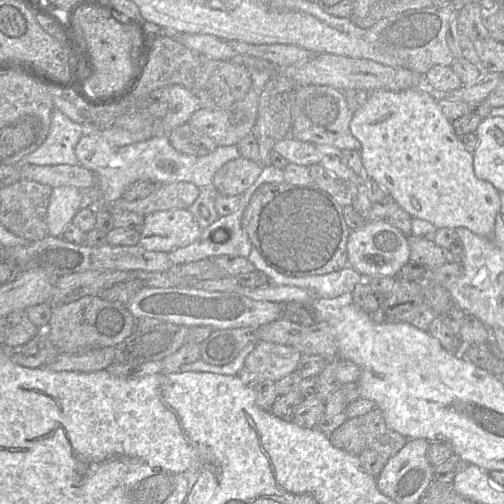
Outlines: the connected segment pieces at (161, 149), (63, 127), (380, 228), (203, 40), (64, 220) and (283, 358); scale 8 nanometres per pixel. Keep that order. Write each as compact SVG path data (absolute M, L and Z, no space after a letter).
M163 135L117 149L115 158L106 167L93 172L96 175L96 186L101 191L101 205L111 205L116 200L123 198L127 188L139 180L150 180L162 184L187 181L200 189L212 187L216 172L225 163L240 156L237 145L218 146L209 155L201 157L182 154L173 148L167 135Z
M58 109L51 114L51 127L45 141L22 163L33 165L80 165L75 147L86 128L71 121Z
M366 221L359 229L350 232L347 242L348 265L364 276L398 277L400 269L410 260L407 236L399 229L384 221Z
M180 34L180 43L210 59L231 61L238 54L224 40L209 34Z
M59 186L52 190L47 213L48 231L51 236L60 237L66 225L72 222L81 208L82 194L78 188Z
M257 341L244 367L256 375L258 382L276 382L296 370L301 356L295 346Z

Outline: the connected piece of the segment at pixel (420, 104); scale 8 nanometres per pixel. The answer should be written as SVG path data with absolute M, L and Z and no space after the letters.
M424 86L402 91L370 92L364 104L353 113L350 130L361 143L363 173L377 182L401 209L412 218L432 223L437 228L465 227L478 236L491 238L500 211L499 191L479 179L473 169L473 154L459 142L451 122L443 115L437 97Z

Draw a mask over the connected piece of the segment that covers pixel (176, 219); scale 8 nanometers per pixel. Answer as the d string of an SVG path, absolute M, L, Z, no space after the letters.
M188 208L156 211L145 216L139 244L169 253L192 244L202 230Z

